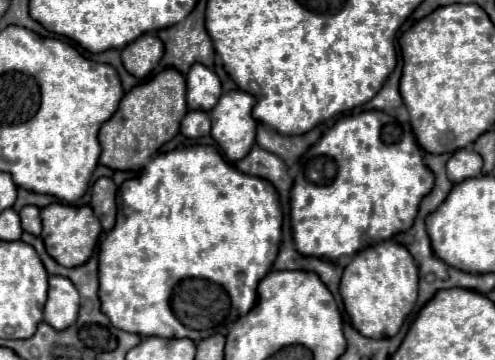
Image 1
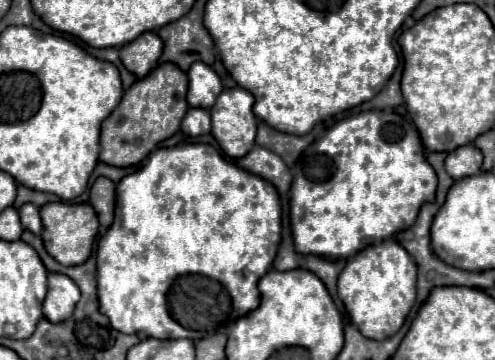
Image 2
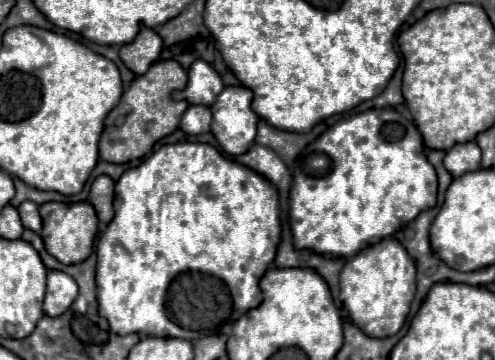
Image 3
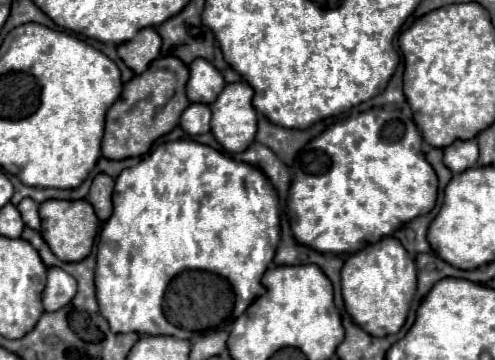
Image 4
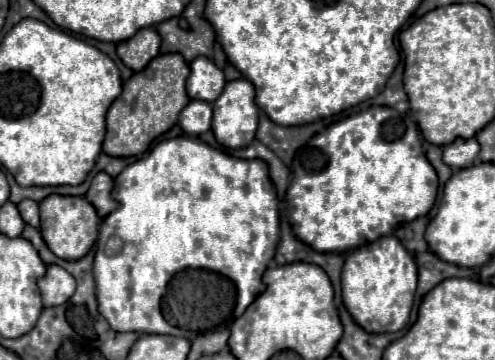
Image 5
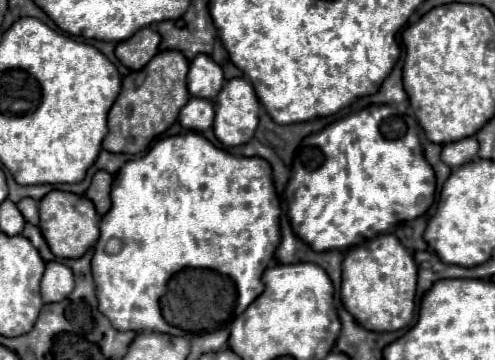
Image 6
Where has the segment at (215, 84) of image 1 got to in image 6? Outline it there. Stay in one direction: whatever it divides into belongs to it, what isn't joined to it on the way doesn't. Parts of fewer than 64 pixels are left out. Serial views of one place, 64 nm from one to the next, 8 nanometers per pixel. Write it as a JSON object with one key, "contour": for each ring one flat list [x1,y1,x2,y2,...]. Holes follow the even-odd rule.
{"contour":[[198,54,190,62,188,72,188,92,196,98,214,100,224,86,224,72,222,68,206,54]]}

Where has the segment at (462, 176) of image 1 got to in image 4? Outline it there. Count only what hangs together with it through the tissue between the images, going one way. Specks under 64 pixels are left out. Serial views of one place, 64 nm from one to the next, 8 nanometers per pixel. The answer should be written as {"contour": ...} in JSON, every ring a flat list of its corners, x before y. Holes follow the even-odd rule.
{"contour":[[456,140,456,144,444,148,444,164,454,174,474,168,476,162,478,162,476,140]]}

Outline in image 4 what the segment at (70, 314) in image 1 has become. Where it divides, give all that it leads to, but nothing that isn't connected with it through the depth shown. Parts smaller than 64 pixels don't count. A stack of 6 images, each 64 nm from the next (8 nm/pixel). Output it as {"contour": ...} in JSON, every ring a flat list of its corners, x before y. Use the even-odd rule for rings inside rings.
{"contour":[[48,268,48,282,44,288,44,310,56,312,76,296,76,280,62,268]]}

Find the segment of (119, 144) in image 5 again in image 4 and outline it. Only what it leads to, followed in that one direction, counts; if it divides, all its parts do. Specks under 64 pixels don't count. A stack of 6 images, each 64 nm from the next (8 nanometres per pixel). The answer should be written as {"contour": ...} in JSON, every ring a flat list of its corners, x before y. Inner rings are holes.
{"contour":[[176,56,154,60,146,72,134,76,122,96,106,114,106,132,102,138,102,156,108,160,124,160,146,154,152,144,168,134,180,120,180,112,188,108,184,86,188,82,188,68]]}

